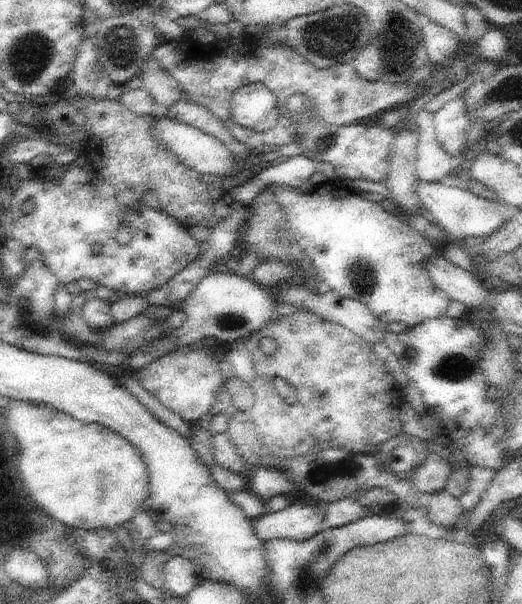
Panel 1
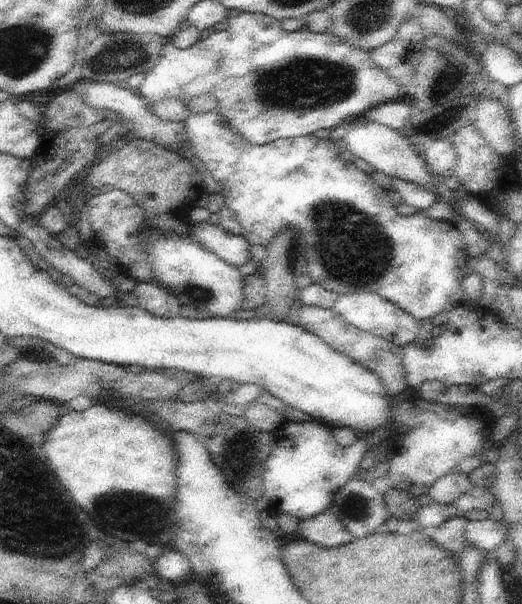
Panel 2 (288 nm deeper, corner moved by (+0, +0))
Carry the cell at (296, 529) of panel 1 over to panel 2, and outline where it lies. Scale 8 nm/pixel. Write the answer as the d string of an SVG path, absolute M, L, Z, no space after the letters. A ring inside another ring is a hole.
M325 510L323 514L301 522L297 530L297 538L319 544L323 548L337 548L349 536L345 530L347 528L343 526L343 522L331 510Z

